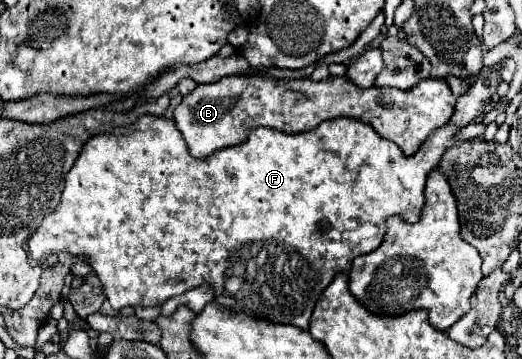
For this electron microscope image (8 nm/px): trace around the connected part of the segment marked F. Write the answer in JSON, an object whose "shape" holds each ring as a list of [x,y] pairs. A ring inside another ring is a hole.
{"shape":[[[496,73],[488,79],[478,79],[474,83],[474,87],[470,85],[468,93],[458,97],[456,113],[454,113],[450,125],[434,131],[422,143],[420,151],[414,157],[406,157],[396,143],[380,137],[368,123],[342,117],[342,119],[332,119],[332,121],[320,123],[316,129],[306,131],[306,133],[296,133],[296,135],[286,135],[282,131],[274,131],[268,127],[258,127],[258,129],[250,131],[250,135],[244,143],[216,151],[214,155],[210,155],[206,159],[196,159],[190,155],[186,141],[180,135],[180,131],[176,129],[174,121],[156,117],[156,115],[142,115],[136,123],[132,123],[128,127],[116,127],[110,133],[96,135],[90,141],[86,141],[86,145],[80,151],[78,161],[66,173],[66,185],[62,191],[60,205],[56,207],[56,211],[52,215],[48,215],[42,221],[42,225],[36,229],[36,233],[28,241],[30,255],[36,263],[44,261],[46,253],[58,253],[58,251],[68,251],[72,255],[86,255],[90,259],[90,267],[96,269],[96,275],[104,285],[104,293],[106,293],[112,309],[116,309],[116,311],[120,311],[122,307],[156,307],[156,305],[166,303],[170,297],[184,293],[190,287],[208,283],[208,285],[212,285],[212,289],[216,293],[216,303],[224,305],[224,309],[228,309],[228,311],[244,313],[248,317],[270,321],[270,323],[284,323],[284,325],[308,329],[314,305],[316,305],[320,293],[330,285],[334,275],[348,272],[355,256],[370,253],[382,243],[382,237],[386,233],[386,223],[384,223],[386,217],[398,215],[400,219],[404,219],[408,223],[418,221],[422,205],[424,205],[424,185],[426,185],[428,173],[438,165],[444,151],[454,145],[452,137],[464,125],[468,125],[474,117],[480,117],[480,113],[484,111],[484,101],[488,101],[496,93],[498,81],[500,81],[500,73]]]}

